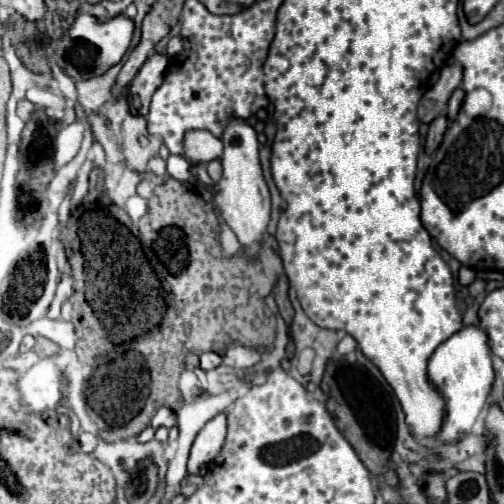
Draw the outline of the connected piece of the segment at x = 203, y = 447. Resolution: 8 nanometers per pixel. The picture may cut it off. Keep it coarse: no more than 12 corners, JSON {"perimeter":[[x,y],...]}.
{"perimeter":[[218,413],[198,433],[188,471],[212,461],[226,439],[226,415]]}

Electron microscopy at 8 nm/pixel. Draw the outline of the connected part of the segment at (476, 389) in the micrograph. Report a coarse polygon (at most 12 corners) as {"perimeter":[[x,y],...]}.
{"perimeter":[[468,325],[430,357],[446,397],[436,439],[468,433],[494,383],[486,331]]}

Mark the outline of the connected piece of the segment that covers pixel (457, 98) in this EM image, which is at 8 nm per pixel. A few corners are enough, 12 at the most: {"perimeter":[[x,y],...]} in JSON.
{"perimeter":[[456,89],[448,101],[446,117],[456,119],[464,91]]}

